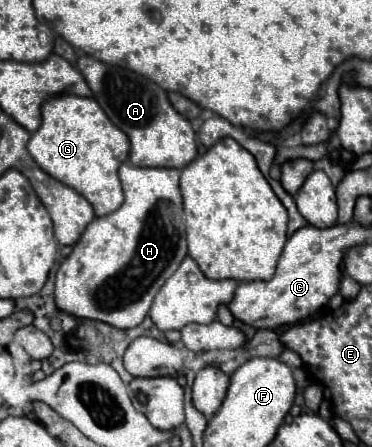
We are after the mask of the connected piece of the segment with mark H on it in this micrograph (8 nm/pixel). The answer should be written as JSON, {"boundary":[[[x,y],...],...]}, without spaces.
{"boundary":[[[122,163],[120,181],[124,191],[124,203],[120,209],[106,217],[96,217],[74,243],[72,253],[60,263],[54,283],[56,307],[68,315],[80,319],[94,319],[108,323],[118,329],[132,329],[144,321],[150,311],[156,291],[166,283],[166,279],[180,267],[186,253],[186,233],[172,223],[172,209],[182,209],[180,197],[180,171],[160,169],[160,167],[136,167],[132,163]]]}

